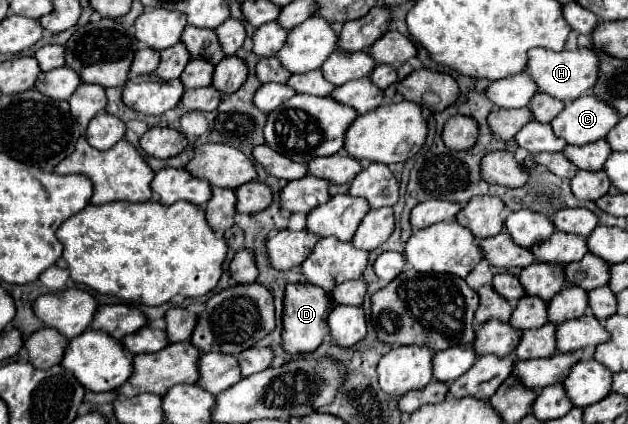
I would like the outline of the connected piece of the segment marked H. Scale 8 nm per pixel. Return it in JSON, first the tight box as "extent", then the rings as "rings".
{"extent":[526,47,600,103],"rings":[[[536,47],[536,49],[530,49],[528,55],[530,55],[530,59],[528,59],[526,71],[536,81],[538,91],[544,91],[552,97],[558,97],[564,103],[574,101],[584,91],[592,89],[598,81],[600,57],[594,49],[582,47],[582,49],[574,49],[574,51],[550,51],[550,49],[544,49],[544,47]]]}

